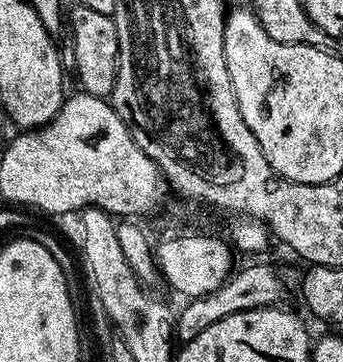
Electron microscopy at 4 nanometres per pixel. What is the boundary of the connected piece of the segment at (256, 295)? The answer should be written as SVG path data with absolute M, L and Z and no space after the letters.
M261 262L258 266L245 266L242 270L234 269L227 281L219 284L219 288L215 288L215 292L207 292L203 296L188 299L184 303L186 306L182 308L181 314L179 310L175 318L176 337L182 343L190 342L195 340L195 336L199 336L199 332L203 332L203 328L211 328L211 324L223 320L235 312L275 306L284 303L284 298L285 282L275 267Z

